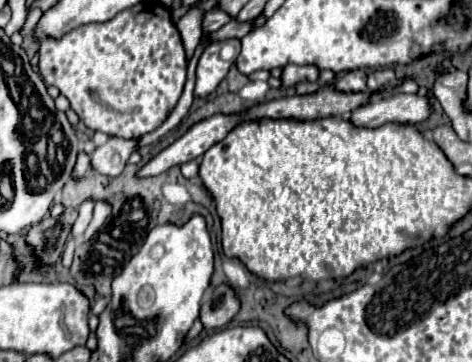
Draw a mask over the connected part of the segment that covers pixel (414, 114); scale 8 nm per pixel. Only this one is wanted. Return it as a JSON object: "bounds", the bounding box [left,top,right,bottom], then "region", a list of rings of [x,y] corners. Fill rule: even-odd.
{"bounds":[353,95,433,127],"region":[[[403,95],[375,99],[353,111],[353,123],[359,127],[379,127],[385,123],[423,123],[433,113],[429,97]]]}

